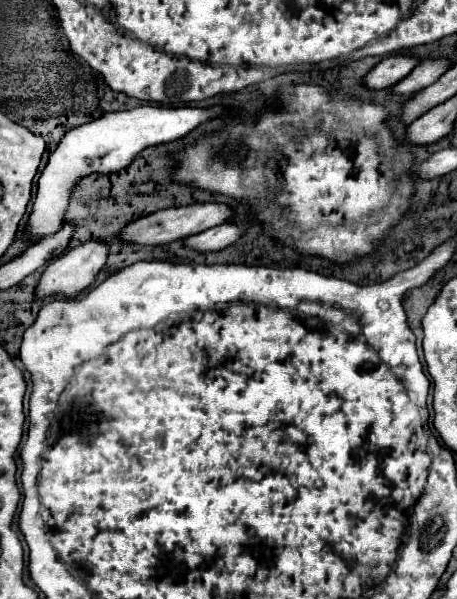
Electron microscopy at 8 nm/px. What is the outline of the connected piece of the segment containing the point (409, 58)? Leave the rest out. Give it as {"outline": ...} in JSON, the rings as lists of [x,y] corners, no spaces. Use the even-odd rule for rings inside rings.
{"outline":[[[390,55],[382,59],[366,77],[364,83],[370,89],[386,89],[394,87],[394,83],[402,81],[416,65],[420,63],[414,55]]]}

